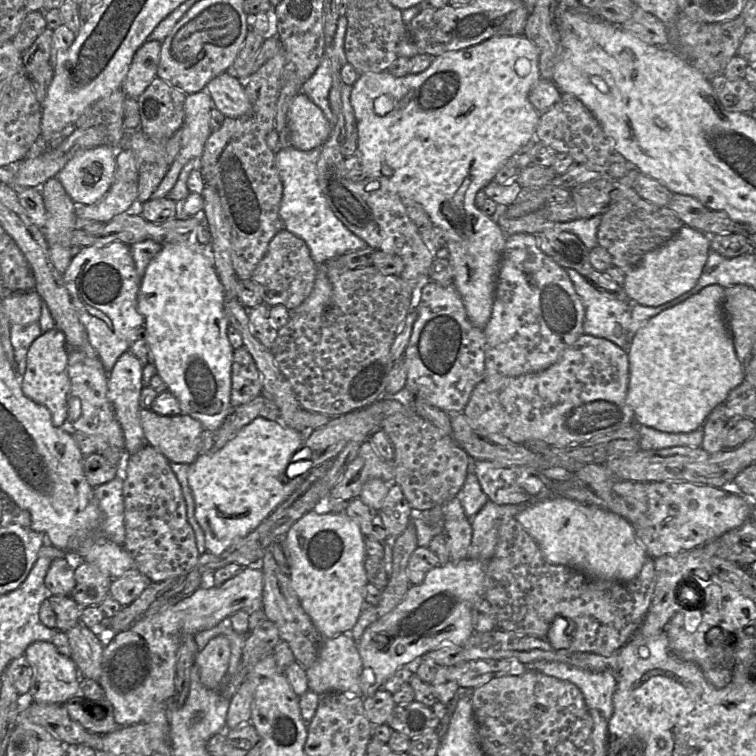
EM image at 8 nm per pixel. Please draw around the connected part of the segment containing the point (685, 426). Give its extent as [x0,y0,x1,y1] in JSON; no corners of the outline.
[626,285,744,433]

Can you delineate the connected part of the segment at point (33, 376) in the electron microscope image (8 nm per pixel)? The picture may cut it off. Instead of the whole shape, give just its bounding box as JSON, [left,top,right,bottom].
[21,328,70,427]

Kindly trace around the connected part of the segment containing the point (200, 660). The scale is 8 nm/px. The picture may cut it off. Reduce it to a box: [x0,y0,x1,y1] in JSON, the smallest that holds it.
[195,635,230,689]

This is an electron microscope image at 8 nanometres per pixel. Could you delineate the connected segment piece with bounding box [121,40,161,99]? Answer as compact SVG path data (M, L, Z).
M145 41L135 52L121 89L127 97L137 99L157 76L161 42Z

